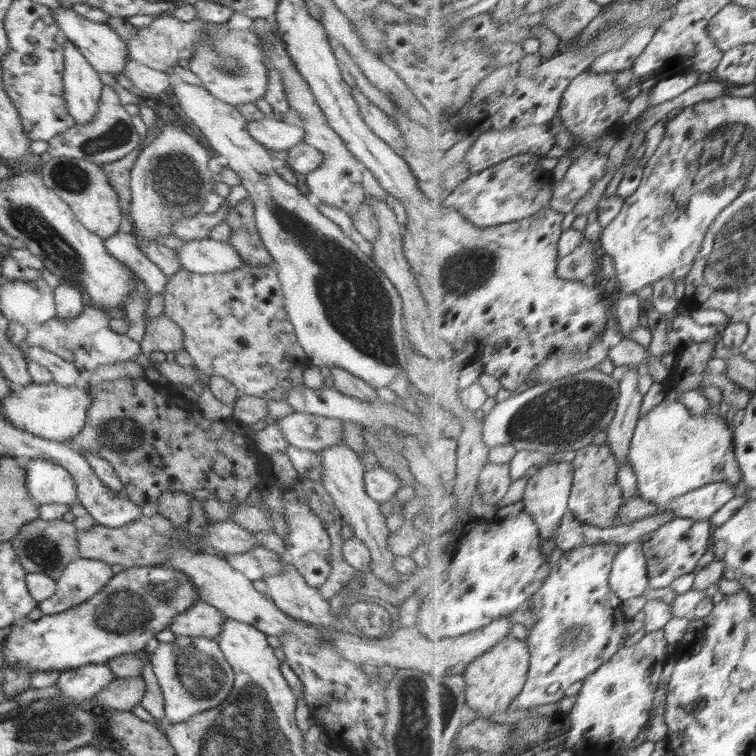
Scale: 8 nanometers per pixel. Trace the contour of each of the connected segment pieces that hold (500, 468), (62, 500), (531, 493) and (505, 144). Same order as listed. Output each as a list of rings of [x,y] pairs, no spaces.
[[[489,462],[479,483],[479,491],[485,506],[497,508],[498,502],[508,494],[514,482],[510,464],[496,465]]]
[[[43,459],[22,460],[25,488],[34,504],[78,504],[75,485],[64,468]]]
[[[570,462],[550,463],[540,471],[540,475],[529,480],[523,499],[524,510],[534,515],[543,538],[554,538],[562,528],[562,522],[570,510],[571,493],[575,485],[574,468]]]
[[[536,124],[529,127],[518,126],[515,129],[494,130],[482,134],[482,138],[478,138],[476,142],[472,142],[472,138],[468,141],[462,149],[466,156],[462,164],[466,164],[471,172],[479,173],[518,154],[535,153],[542,157],[548,156],[556,146],[558,146],[556,136],[549,130],[540,130]]]

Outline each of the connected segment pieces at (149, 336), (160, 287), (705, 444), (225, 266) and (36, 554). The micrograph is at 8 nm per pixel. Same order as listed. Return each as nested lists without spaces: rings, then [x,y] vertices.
[[[162,314],[147,318],[146,333],[139,342],[140,350],[145,355],[151,352],[178,352],[184,350],[184,334],[168,316]]]
[[[118,229],[106,238],[105,248],[112,257],[132,269],[152,295],[163,294],[169,278],[141,251],[138,239],[132,232]]]
[[[667,398],[641,418],[631,445],[629,463],[639,478],[639,492],[645,500],[658,503],[658,507],[666,507],[666,503],[704,486],[724,482],[737,488],[744,481],[737,454],[736,430],[732,430],[725,409],[714,407],[705,416],[693,416],[688,405]]]
[[[208,238],[184,241],[174,252],[182,269],[198,274],[228,272],[246,266],[228,242]]]
[[[38,518],[25,524],[18,534],[9,540],[9,544],[26,573],[46,574],[56,581],[70,562],[81,558],[76,531],[76,526],[64,519],[46,521]]]

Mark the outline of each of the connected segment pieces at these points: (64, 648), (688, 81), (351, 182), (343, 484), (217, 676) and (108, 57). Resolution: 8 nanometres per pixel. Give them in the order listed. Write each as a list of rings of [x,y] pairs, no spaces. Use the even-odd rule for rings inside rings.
[[[156,565],[124,569],[115,574],[100,592],[86,602],[55,615],[42,615],[38,620],[10,625],[5,647],[2,647],[5,652],[4,661],[7,666],[14,664],[28,668],[33,675],[40,670],[56,670],[61,673],[86,664],[102,664],[115,656],[138,653],[151,638],[156,637],[156,633],[170,628],[176,614],[192,607],[192,603],[196,601],[200,601],[198,590],[182,570]]]
[[[690,72],[690,74],[682,74],[682,76],[674,76],[664,81],[660,81],[653,89],[649,98],[648,106],[655,107],[659,104],[674,100],[706,82],[707,75],[699,74],[698,72]]]
[[[258,18],[253,20],[255,32],[261,38],[264,38],[263,48],[268,52],[269,67],[274,68],[281,77],[283,90],[286,92],[288,104],[295,112],[298,112],[299,118],[302,118],[300,124],[302,130],[306,132],[304,142],[312,146],[312,148],[322,152],[322,163],[314,169],[314,171],[306,173],[306,184],[308,190],[312,194],[316,194],[320,202],[336,207],[342,212],[353,216],[357,211],[362,201],[365,201],[365,192],[363,186],[362,168],[365,166],[346,148],[345,142],[330,128],[324,113],[320,110],[316,99],[310,91],[306,80],[300,75],[296,69],[292,57],[288,51],[284,49],[284,41],[280,39],[276,29],[276,23],[273,18],[267,22],[265,19]]]
[[[344,442],[335,446],[324,448],[317,452],[321,461],[321,486],[332,498],[338,512],[345,524],[354,531],[354,537],[360,539],[369,549],[371,555],[371,571],[376,577],[382,579],[388,585],[400,583],[400,574],[393,568],[394,556],[387,550],[388,528],[386,528],[386,514],[381,504],[371,500],[364,491],[363,477],[366,472],[363,463],[352,448]]]
[[[177,637],[172,642],[159,642],[158,648],[147,656],[164,695],[164,714],[167,724],[183,723],[194,714],[215,710],[231,692],[235,674],[219,648],[217,639],[206,637]]]
[[[60,5],[59,8],[52,11],[53,20],[56,26],[60,28],[62,34],[67,40],[70,40],[80,54],[88,60],[88,64],[99,73],[110,73],[115,76],[116,73],[123,73],[124,63],[128,58],[128,48],[126,40],[120,38],[118,34],[106,23],[100,24],[92,22],[84,16],[77,14],[73,8]]]

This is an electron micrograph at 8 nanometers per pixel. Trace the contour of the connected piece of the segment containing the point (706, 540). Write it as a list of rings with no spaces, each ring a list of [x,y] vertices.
[[[675,518],[660,527],[648,541],[644,542],[644,552],[650,566],[651,587],[666,588],[681,576],[694,572],[702,556],[712,550],[715,527],[711,520]]]

